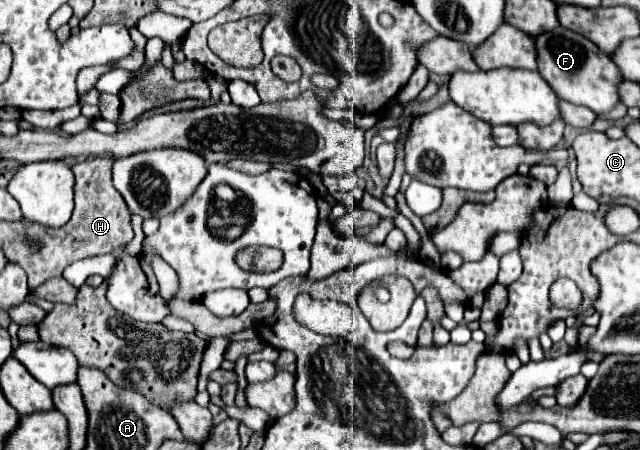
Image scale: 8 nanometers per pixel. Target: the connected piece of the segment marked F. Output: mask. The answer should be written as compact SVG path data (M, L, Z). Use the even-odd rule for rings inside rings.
M556 27L546 35L536 37L538 47L538 73L548 79L548 85L556 95L568 103L590 107L594 113L610 113L618 103L618 85L624 81L622 71L610 55L600 51L590 39L578 35L566 27Z

